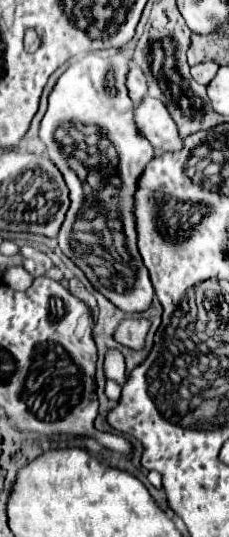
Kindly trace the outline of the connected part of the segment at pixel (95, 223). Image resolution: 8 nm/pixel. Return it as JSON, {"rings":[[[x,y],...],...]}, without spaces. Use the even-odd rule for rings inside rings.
{"rings":[[[115,55],[113,59],[101,59],[97,63],[91,63],[91,67],[81,67],[77,63],[69,65],[69,69],[59,77],[57,85],[49,95],[49,107],[41,121],[39,137],[49,151],[49,159],[57,165],[69,187],[71,205],[69,213],[65,215],[65,225],[61,225],[61,233],[57,237],[61,251],[85,273],[91,285],[101,295],[105,295],[115,307],[119,307],[125,313],[143,313],[151,307],[155,293],[149,273],[137,251],[133,193],[137,177],[141,175],[145,165],[155,157],[155,151],[151,143],[139,133],[133,121],[133,101],[129,99],[125,87],[127,63],[129,59],[125,55]],[[111,213],[113,213],[113,231],[107,231],[105,223]]]}

